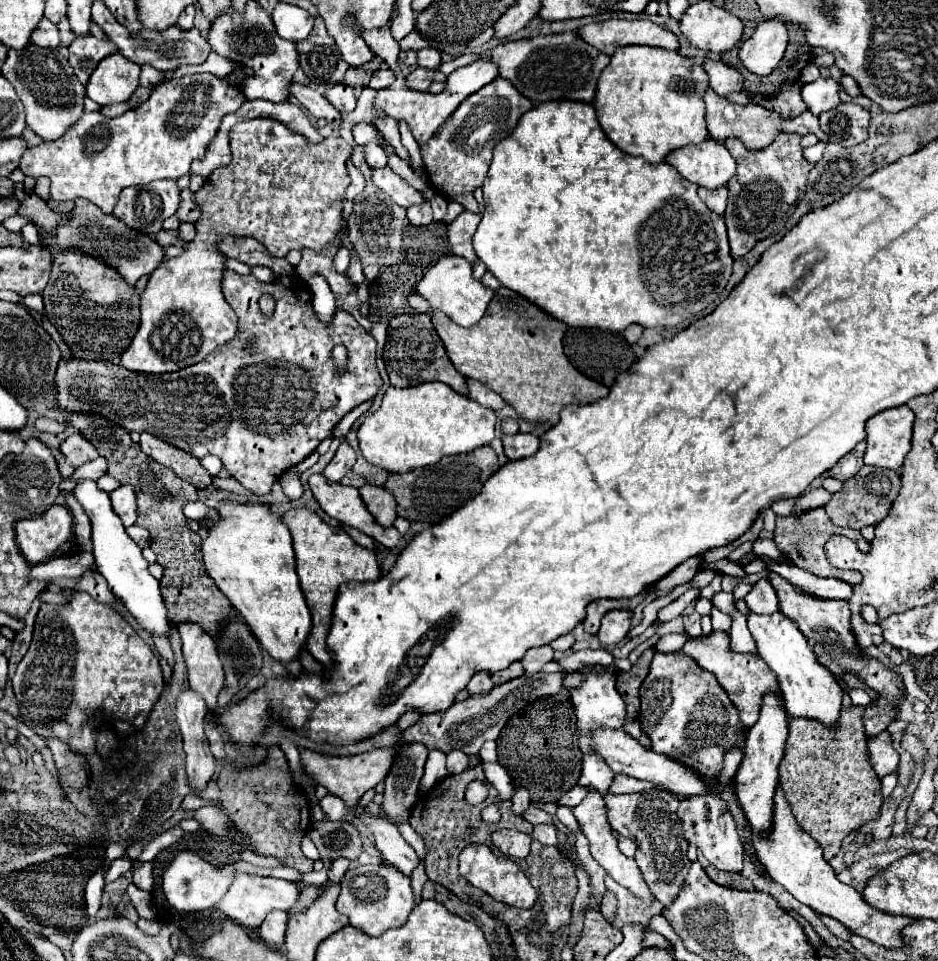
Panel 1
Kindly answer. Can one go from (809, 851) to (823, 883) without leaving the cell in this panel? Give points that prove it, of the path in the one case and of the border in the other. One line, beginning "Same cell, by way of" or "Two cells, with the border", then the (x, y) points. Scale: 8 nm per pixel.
Same cell, by way of (814, 867)

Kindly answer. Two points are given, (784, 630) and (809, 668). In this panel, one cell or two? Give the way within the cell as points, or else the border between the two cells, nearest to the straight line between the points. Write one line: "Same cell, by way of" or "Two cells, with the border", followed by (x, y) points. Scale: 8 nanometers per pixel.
Same cell, by way of (788, 651)

